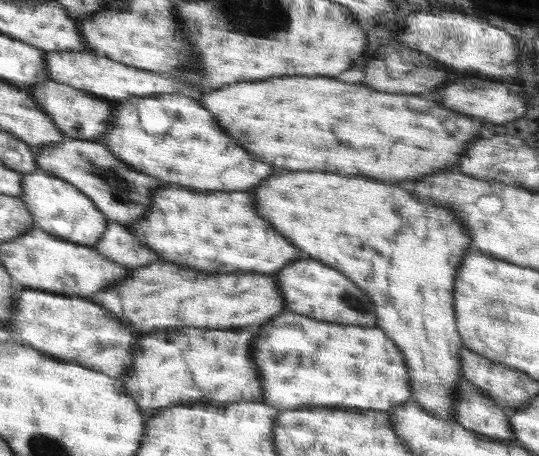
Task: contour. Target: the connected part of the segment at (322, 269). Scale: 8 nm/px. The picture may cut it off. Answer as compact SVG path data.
M303 257L271 274L282 289L287 311L336 324L377 327L378 314L374 302L350 277L322 261Z

